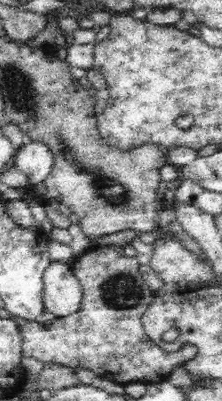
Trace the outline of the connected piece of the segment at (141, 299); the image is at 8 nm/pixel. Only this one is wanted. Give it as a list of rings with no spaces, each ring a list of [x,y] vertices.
[[[115,246],[83,247],[78,261],[72,265],[73,273],[83,288],[79,310],[66,317],[56,317],[50,325],[18,317],[23,356],[33,357],[44,364],[50,362],[74,369],[86,367],[94,375],[122,385],[158,382],[178,364],[194,359],[198,354],[196,345],[188,344],[176,352],[164,352],[146,336],[141,320],[154,304],[156,293],[146,285],[139,265],[137,257],[124,256]]]

